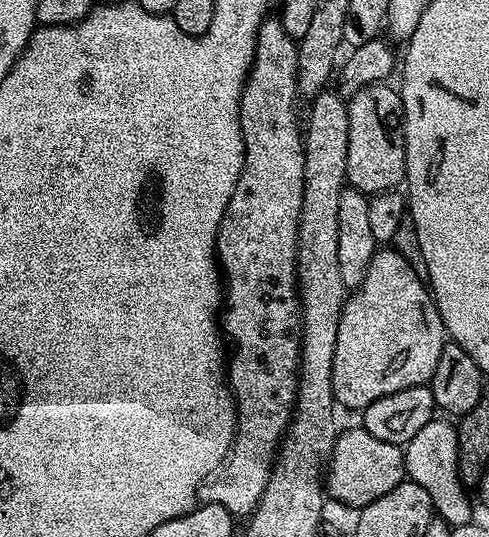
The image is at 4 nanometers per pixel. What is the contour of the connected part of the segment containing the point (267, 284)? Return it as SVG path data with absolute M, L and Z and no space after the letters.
M269 16L264 19L258 28L258 40L252 68L248 71L248 78L244 81L244 91L240 97L240 131L244 137L244 167L238 176L238 184L230 196L230 204L220 221L220 227L216 233L216 256L219 269L222 271L222 334L232 345L232 363L226 366L226 385L232 392L236 404L236 435L232 441L232 447L228 449L228 456L220 463L220 469L202 483L198 495L201 503L213 502L233 516L251 515L257 504L260 502L262 492L272 475L272 466L276 463L276 455L280 449L281 442L288 432L288 424L292 420L292 408L296 405L296 383L300 380L300 332L302 319L300 317L300 299L298 294L298 279L296 276L296 241L298 240L298 224L302 216L302 192L304 191L304 135L302 133L302 122L296 119L296 73L298 72L298 42L282 28L279 17Z

